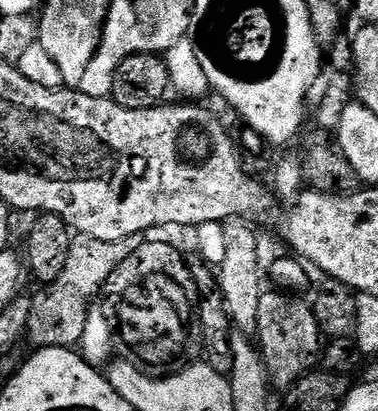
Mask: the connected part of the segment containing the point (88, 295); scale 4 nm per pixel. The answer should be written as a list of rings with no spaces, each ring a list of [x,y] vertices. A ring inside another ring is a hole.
[[[76,233],[71,248],[68,249],[67,263],[57,280],[46,283],[32,295],[30,316],[26,328],[27,340],[36,349],[47,347],[63,347],[70,349],[78,345],[86,331],[89,307],[97,296],[104,291],[115,268],[123,264],[130,256],[131,244],[128,239],[123,241],[96,240],[86,234]]]

